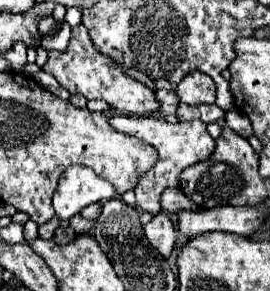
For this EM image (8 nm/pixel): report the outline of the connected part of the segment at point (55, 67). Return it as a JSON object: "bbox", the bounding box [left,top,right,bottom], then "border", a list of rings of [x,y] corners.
{"bbox":[44,26,158,116],"border":[[[76,26],[72,30],[70,44],[64,52],[48,52],[48,62],[44,64],[46,72],[54,74],[54,78],[70,92],[70,94],[82,94],[88,100],[106,100],[114,110],[120,114],[130,114],[130,116],[142,116],[158,110],[158,102],[154,98],[154,92],[148,90],[144,84],[136,82],[134,78],[126,76],[122,68],[118,68],[110,58],[100,54],[86,32],[84,26]]]}

